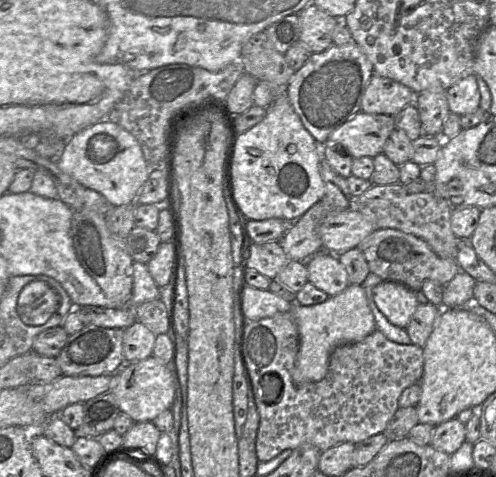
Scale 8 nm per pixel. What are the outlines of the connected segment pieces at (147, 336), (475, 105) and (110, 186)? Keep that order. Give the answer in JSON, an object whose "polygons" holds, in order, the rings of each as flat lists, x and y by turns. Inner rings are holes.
{"polygons":[[[136,321,123,329,122,353,126,363,152,356,156,336,143,324]],[[472,74,452,85,446,91,448,109,459,116,475,112,480,107,477,76]],[[101,120,76,133,65,145,58,166,83,186,102,194,112,206,131,203,148,179,149,173,154,170,147,164,137,139,109,120]]]}

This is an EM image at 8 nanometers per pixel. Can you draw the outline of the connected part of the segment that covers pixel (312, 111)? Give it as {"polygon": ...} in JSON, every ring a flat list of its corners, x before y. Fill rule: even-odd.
{"polygon":[[355,42,333,44,322,52,312,53,305,64,295,71,286,86,286,96,314,139,319,143,326,143,335,129,361,111,362,97,373,74,371,62]]}

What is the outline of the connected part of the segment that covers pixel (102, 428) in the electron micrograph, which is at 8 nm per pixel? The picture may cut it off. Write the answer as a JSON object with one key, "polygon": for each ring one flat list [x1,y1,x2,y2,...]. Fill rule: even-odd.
{"polygon":[[111,392,100,394,84,403,85,416,82,424,74,429,77,438,93,438,110,431,121,413]]}

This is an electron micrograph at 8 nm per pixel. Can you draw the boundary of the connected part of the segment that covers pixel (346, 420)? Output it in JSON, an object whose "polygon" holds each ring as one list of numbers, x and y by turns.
{"polygon":[[290,312,244,322,241,341,242,364,252,384,260,419,256,437,256,455,259,461,270,461,284,450,294,450,302,444,311,444,323,452,340,443,356,444,383,433,399,408,401,393,420,381,424,369,423,347,398,344,375,330,360,342,338,346,330,355,328,372,324,379,296,385,291,373,299,348,298,327]]}

